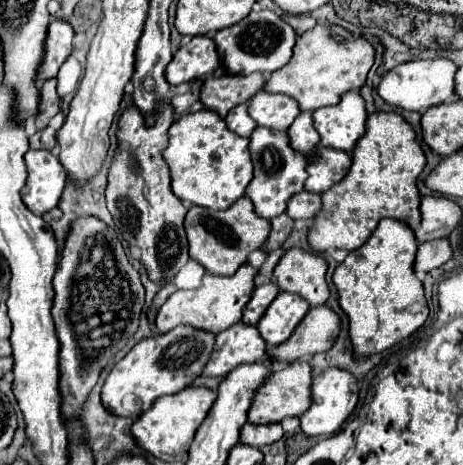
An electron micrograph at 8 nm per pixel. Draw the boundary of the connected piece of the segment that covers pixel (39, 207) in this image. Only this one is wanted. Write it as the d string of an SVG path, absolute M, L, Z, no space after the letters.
M45 149L27 151L25 163L29 163L29 179L21 191L23 203L37 215L43 215L59 203L67 173L59 159Z

